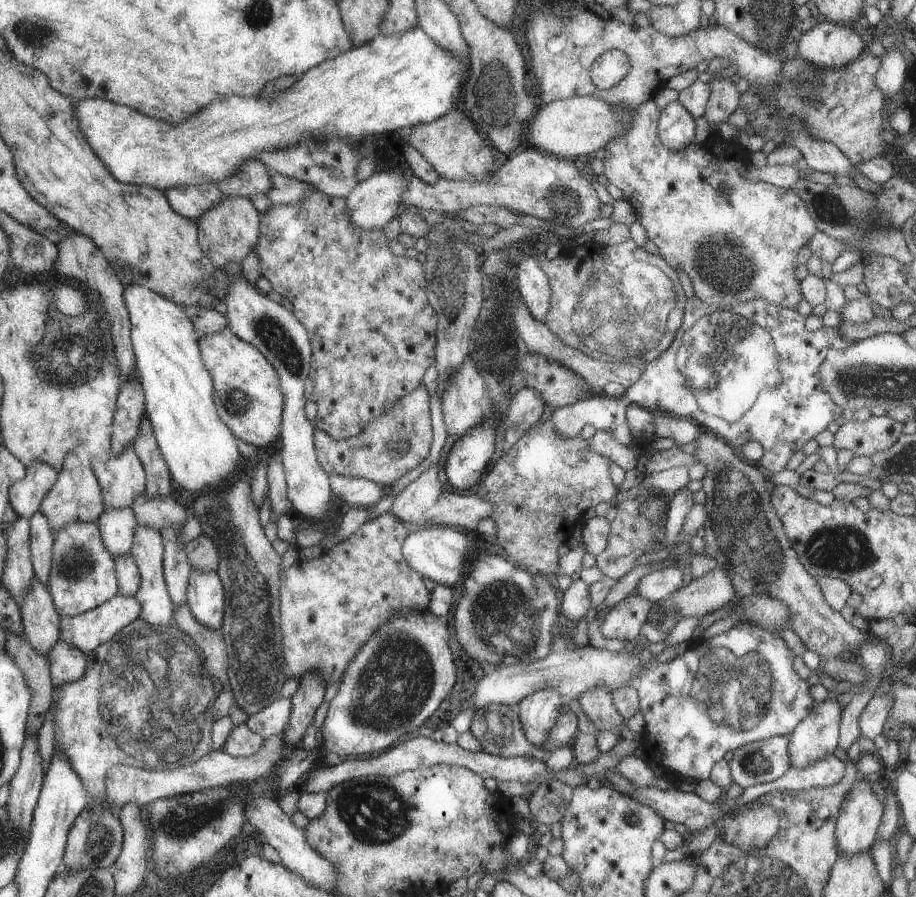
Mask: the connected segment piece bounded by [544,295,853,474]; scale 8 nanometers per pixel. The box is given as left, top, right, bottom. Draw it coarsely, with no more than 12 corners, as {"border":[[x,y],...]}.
{"border":[[761,298],[684,302],[613,399],[544,417],[627,447],[627,407],[759,442],[781,472],[839,416],[819,372],[853,342]]}

